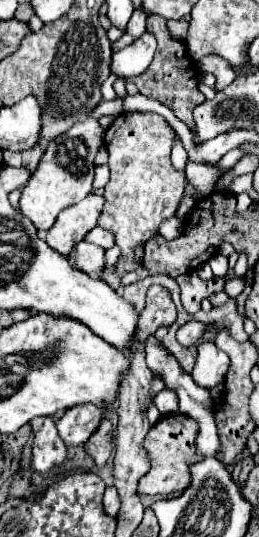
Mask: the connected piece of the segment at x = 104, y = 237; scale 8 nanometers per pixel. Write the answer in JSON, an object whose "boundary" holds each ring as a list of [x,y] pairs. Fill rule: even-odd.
{"boundary":[[[96,226],[92,232],[88,232],[84,240],[86,240],[86,242],[92,242],[92,244],[98,244],[98,246],[102,246],[104,250],[108,250],[110,246],[114,246],[114,238],[112,238],[112,234],[110,234],[108,230],[100,228],[100,226]]]}

